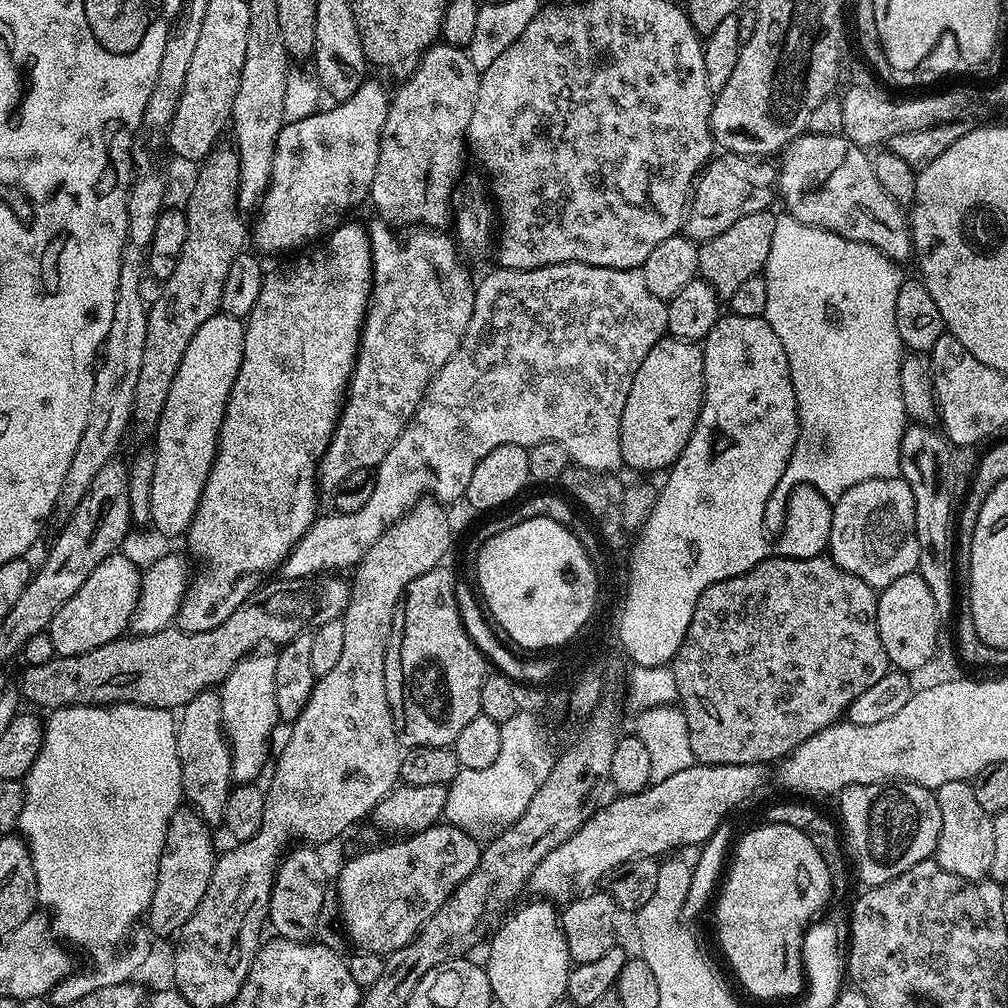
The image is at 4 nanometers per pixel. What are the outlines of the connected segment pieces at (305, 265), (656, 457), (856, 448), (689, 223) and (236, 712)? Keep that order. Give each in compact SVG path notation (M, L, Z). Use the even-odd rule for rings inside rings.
M341 223L308 250L313 252L305 251L300 254L305 256L297 255L292 258L297 260L273 272L271 269L262 282L254 310L246 317L242 366L230 390L212 469L186 533L188 548L204 563L204 569L197 576L195 573L176 614L175 623L184 632L214 630L214 626L226 622L265 583L264 575L283 565L290 550L316 521L320 458L340 420L372 293L367 227L348 223Z
M665 338L658 341L648 351L646 358L634 374L630 394L626 394L626 406L622 406L620 423L620 449L625 465L629 469L637 468L640 472L667 470L675 464L686 442L690 442L692 432L700 417L700 408L704 404L704 353L699 343L691 340Z
M780 214L776 216L774 226L774 242L770 242L770 254L764 264L762 275L766 282L766 310L764 319L778 334L778 342L782 342L782 350L786 350L786 362L790 366L790 378L796 395L796 409L800 415L800 437L792 451L792 457L784 471L784 480L792 486L816 488L830 502L842 498L850 486L858 486L858 482L866 482L874 478L890 478L900 476L900 447L902 434L910 421L906 414L906 406L902 406L902 381L898 378L898 370L906 349L900 343L898 326L896 325L896 307L898 306L898 290L902 283L901 265L886 254L882 254L874 246L866 242L854 242L842 238L833 232L821 228L812 228L809 224L798 222L793 216Z
M718 160L706 164L701 171L690 197L688 211L684 217L683 235L691 240L703 242L718 238L722 230L730 230L738 218L755 212L767 212L773 206L774 192L760 184L751 184L744 176L730 170Z
M257 651L240 660L218 688L224 732L232 751L232 778L236 784L259 781L260 771L268 760L268 739L280 720L278 702L274 698L275 665L276 658L271 651Z

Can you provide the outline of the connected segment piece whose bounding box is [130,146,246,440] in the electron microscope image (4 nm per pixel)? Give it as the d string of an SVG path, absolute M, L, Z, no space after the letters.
M217 147L208 159L199 165L200 173L188 192L188 229L186 230L186 246L182 246L182 254L178 258L178 266L174 266L174 274L163 281L160 297L151 301L146 322L146 351L142 353L142 374L138 374L138 390L134 390L132 403L131 431L144 440L153 435L160 421L162 410L166 406L166 394L170 394L170 386L174 386L174 374L178 374L178 366L182 366L182 357L186 355L186 346L190 346L190 338L198 334L198 326L206 322L206 318L220 312L222 302L222 286L226 283L226 273L229 272L234 258L245 251L244 220L242 209L238 202L238 186L240 185L240 159L231 147Z

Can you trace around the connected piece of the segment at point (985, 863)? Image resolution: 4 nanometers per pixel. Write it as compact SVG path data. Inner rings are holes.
M966 780L946 782L935 789L938 810L942 814L942 826L934 859L942 870L958 874L958 878L983 880L992 871L994 862L994 822L993 813L982 810L974 795L971 783Z

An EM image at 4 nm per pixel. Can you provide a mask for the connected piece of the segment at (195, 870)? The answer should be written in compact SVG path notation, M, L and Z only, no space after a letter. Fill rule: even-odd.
M181 807L172 815L162 858L158 862L154 898L146 913L146 921L158 935L175 937L194 910L198 910L198 902L202 902L206 886L210 886L218 859L218 848L212 845L212 832L210 825L191 807Z

